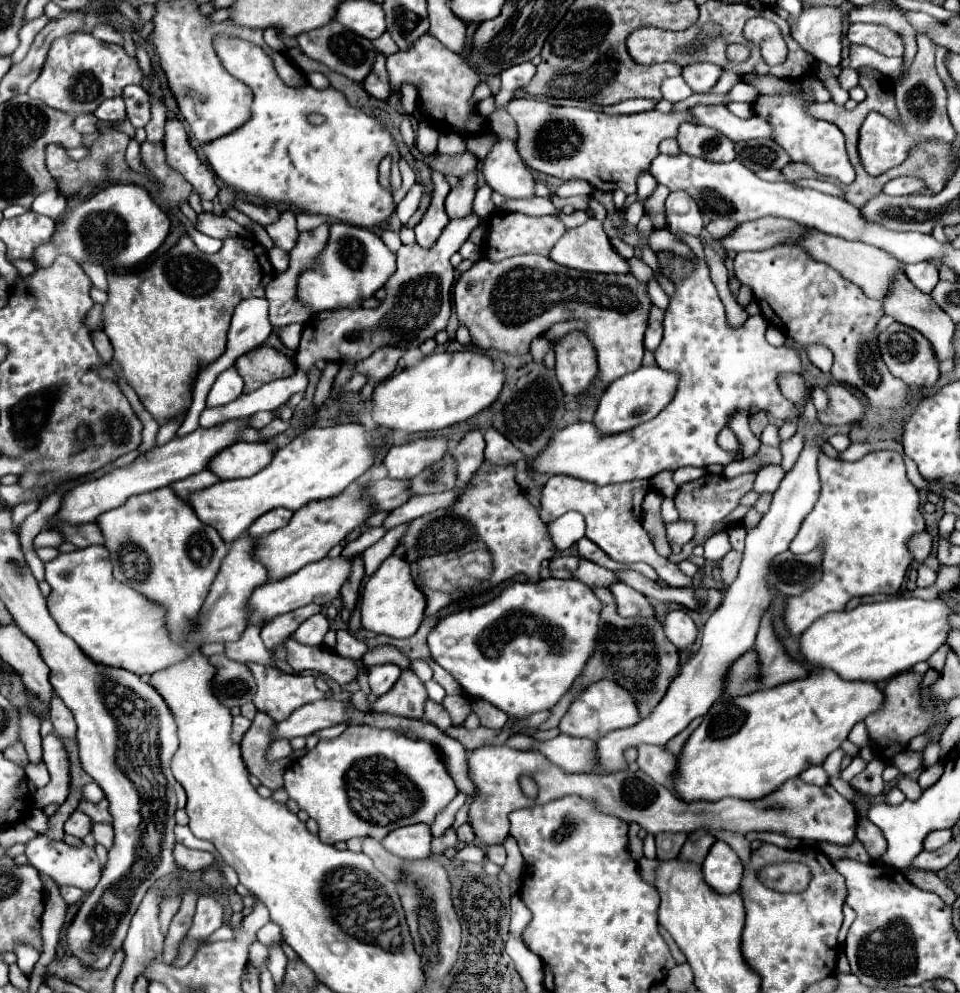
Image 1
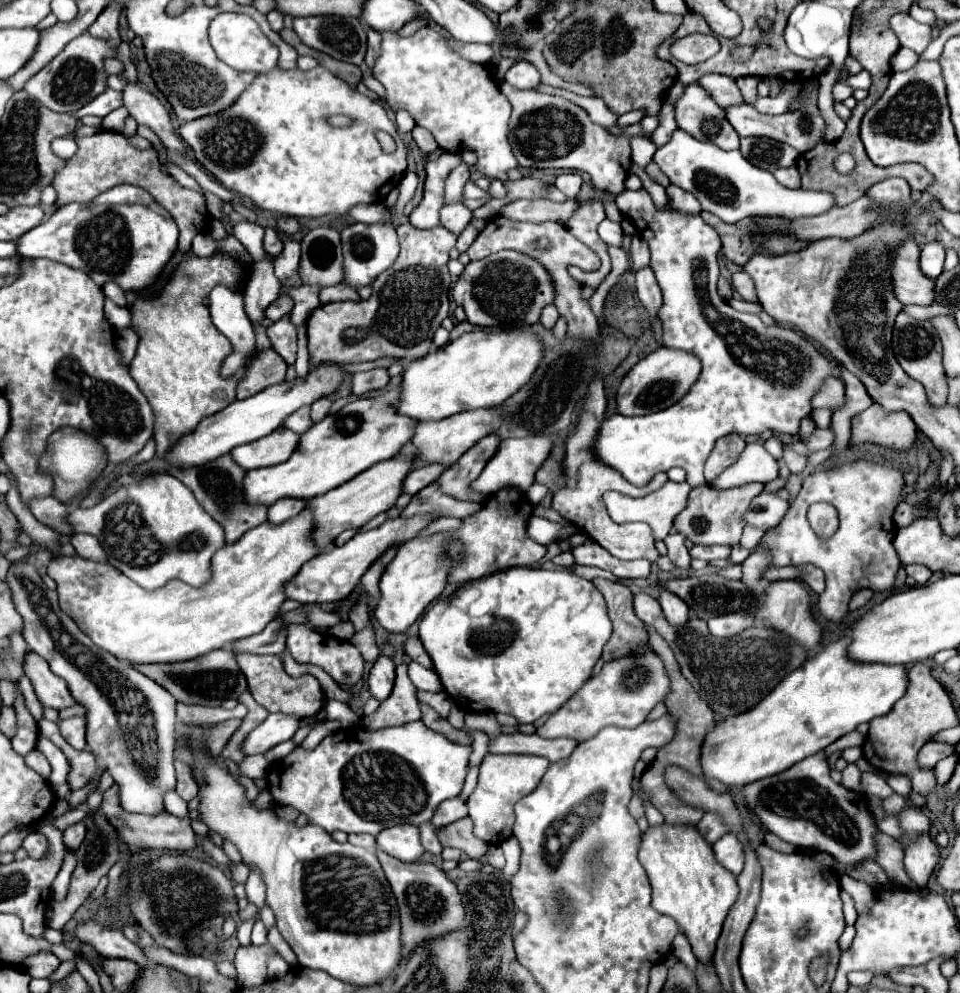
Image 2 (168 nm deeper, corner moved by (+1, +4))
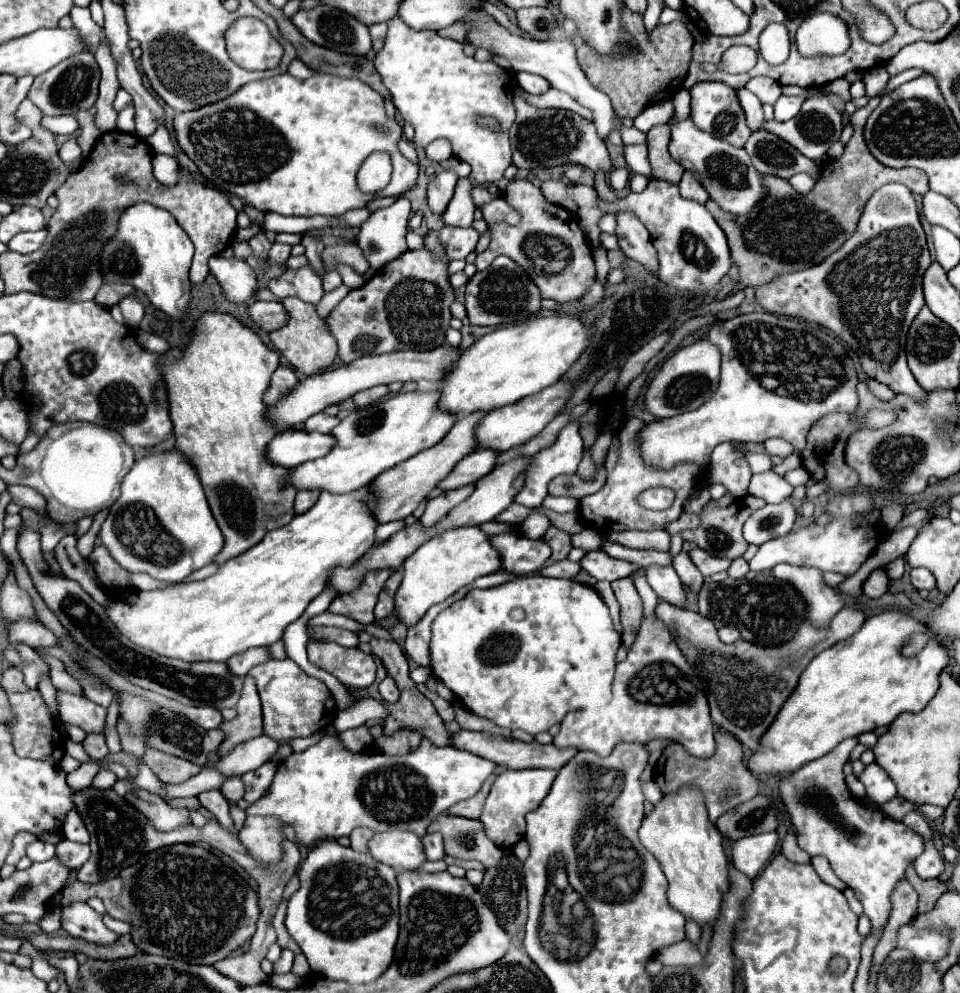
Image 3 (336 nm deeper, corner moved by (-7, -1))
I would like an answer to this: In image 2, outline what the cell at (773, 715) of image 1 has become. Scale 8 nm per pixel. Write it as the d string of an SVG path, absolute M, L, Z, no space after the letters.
M846 639L832 641L826 645L820 655L812 661L802 663L796 671L788 673L762 701L758 701L752 709L724 717L716 721L716 725L706 733L704 743L700 747L700 759L702 759L702 775L706 779L716 779L726 787L740 787L748 785L772 775L778 775L798 761L816 755L830 743L834 743L838 737L850 733L860 723L868 723L874 717L886 715L894 703L906 693L906 669L904 667L884 667L884 665L866 665L866 663L854 663L846 657Z

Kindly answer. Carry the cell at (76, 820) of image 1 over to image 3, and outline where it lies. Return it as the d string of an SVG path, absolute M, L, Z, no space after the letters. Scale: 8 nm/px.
M64 838L64 840L60 840L56 844L56 858L68 870L80 870L84 866L84 862L90 858L90 846L88 844L70 842L70 840Z

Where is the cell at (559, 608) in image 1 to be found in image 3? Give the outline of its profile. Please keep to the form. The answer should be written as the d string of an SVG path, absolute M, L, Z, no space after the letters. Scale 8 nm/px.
M540 574L534 576L520 576L518 580L506 582L496 588L488 590L472 590L466 594L466 598L454 602L446 610L438 614L438 618L432 624L432 642L430 642L430 656L432 656L432 674L446 686L450 688L462 704L474 712L480 718L486 718L494 722L496 726L510 728L510 730L524 730L532 736L546 732L550 726L558 724L568 712L572 710L582 710L588 706L602 706L612 700L612 680L616 672L616 650L620 648L620 634L614 630L612 618L608 614L608 606L602 602L602 598L596 594L594 588L578 584L574 580L562 580L562 578L546 578Z

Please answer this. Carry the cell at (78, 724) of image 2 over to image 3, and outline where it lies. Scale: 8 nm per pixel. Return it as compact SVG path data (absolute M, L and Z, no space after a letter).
M88 734L86 740L82 742L82 746L88 752L88 756L94 760L104 760L110 754L110 750L104 742L104 734Z

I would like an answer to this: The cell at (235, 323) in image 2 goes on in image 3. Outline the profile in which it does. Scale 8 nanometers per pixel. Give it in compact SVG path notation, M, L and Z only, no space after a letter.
M214 256L210 260L210 272L218 278L224 296L234 304L250 300L256 292L256 274L244 260Z

